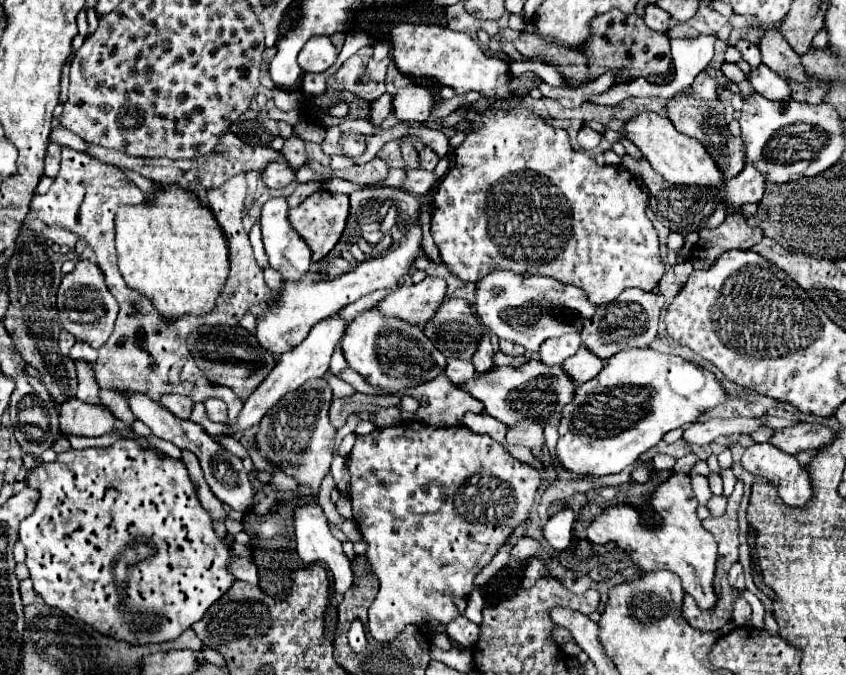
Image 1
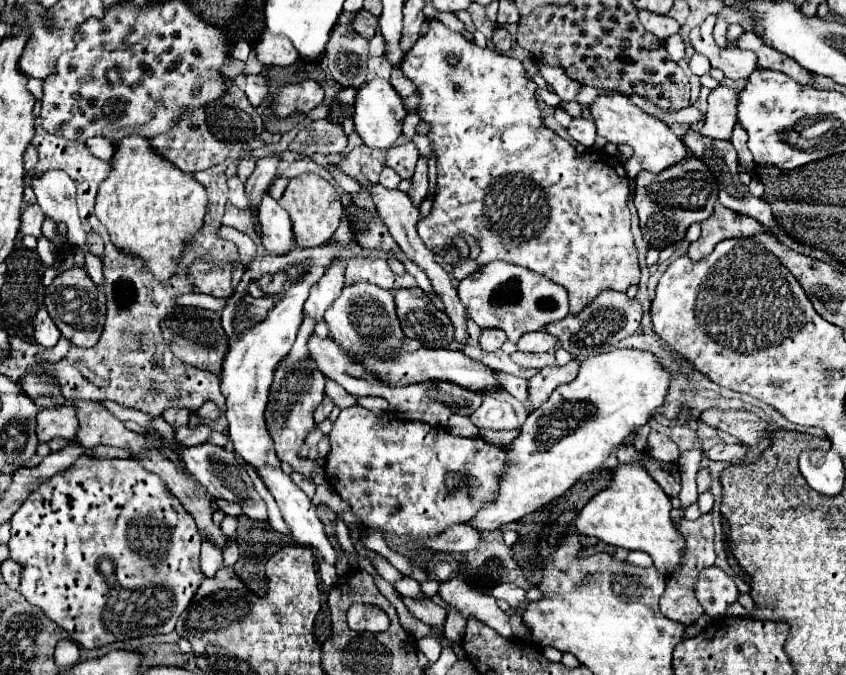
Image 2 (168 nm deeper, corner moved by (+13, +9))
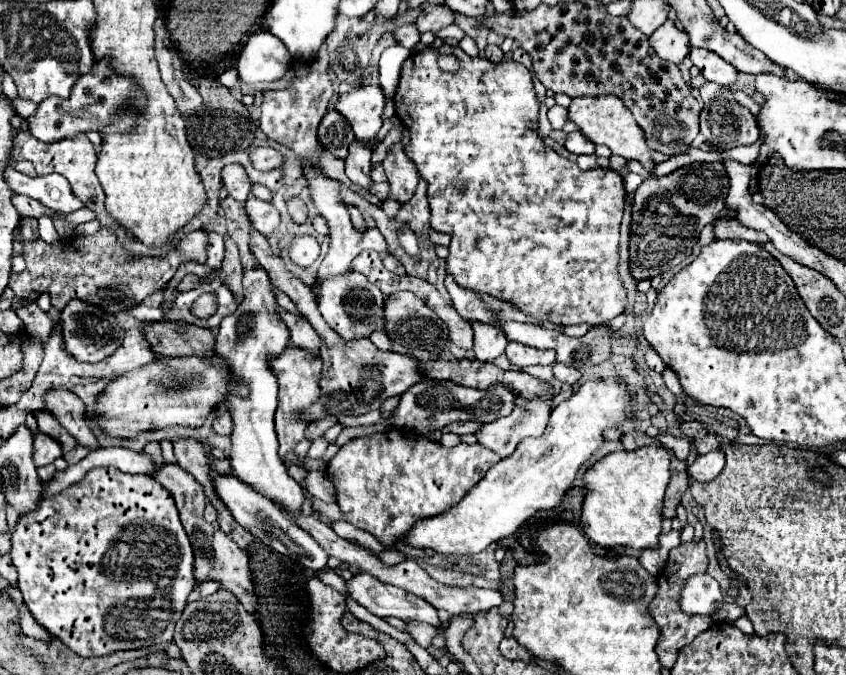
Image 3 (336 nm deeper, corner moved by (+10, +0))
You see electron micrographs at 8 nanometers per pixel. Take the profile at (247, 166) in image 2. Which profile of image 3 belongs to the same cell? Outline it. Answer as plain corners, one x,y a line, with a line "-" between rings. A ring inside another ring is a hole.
233,164
225,166
221,170
221,182
227,188
229,196
235,198
237,202
245,202
245,198
249,196
251,182
249,182
245,170
241,170
241,166
233,166

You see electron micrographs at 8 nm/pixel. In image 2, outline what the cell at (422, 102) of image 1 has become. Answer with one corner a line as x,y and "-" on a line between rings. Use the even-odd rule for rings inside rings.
384,79
366,81
366,85
362,85
362,89
358,91
358,97
356,97
356,115
354,115
356,133
362,137
362,141
368,147
388,149
402,135
402,123
404,123
406,113
408,111
404,107
404,99
390,85
390,81
384,81
-
394,121
398,121
398,129
394,129

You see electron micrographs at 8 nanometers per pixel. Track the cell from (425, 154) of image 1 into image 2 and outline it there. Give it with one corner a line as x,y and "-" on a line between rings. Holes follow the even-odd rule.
414,143
390,147
386,153
386,165
392,167
402,179
408,179
414,175
416,161
418,161
418,149

